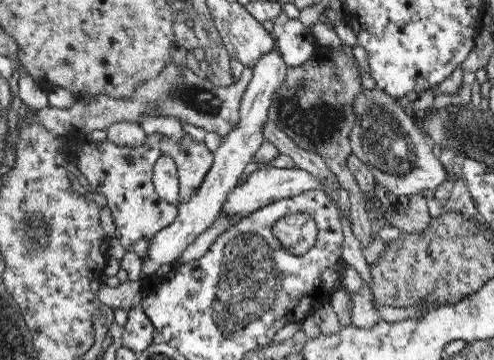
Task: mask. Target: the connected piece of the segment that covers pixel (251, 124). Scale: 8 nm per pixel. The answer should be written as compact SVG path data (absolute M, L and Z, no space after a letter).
M277 49L265 53L253 67L252 79L246 85L246 91L241 97L239 124L230 131L220 142L220 146L214 155L214 165L204 178L202 187L196 191L196 195L188 203L178 205L178 215L174 223L164 227L153 235L150 245L146 249L146 256L142 258L140 279L148 280L150 277L166 264L176 262L183 251L192 243L203 231L206 231L218 218L220 207L225 203L230 191L238 186L240 175L244 173L256 152L264 143L264 127L270 123L269 109L273 102L275 93L281 88L287 76L289 66L282 59Z

